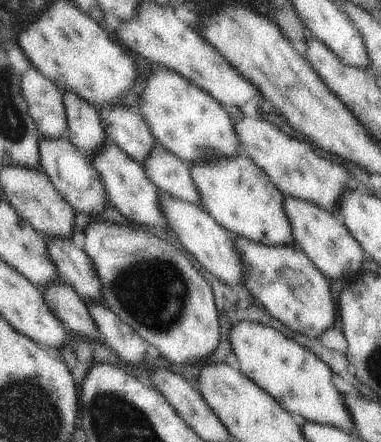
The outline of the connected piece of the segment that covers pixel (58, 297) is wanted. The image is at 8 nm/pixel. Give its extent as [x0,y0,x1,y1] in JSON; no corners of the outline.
[41,279,102,342]

